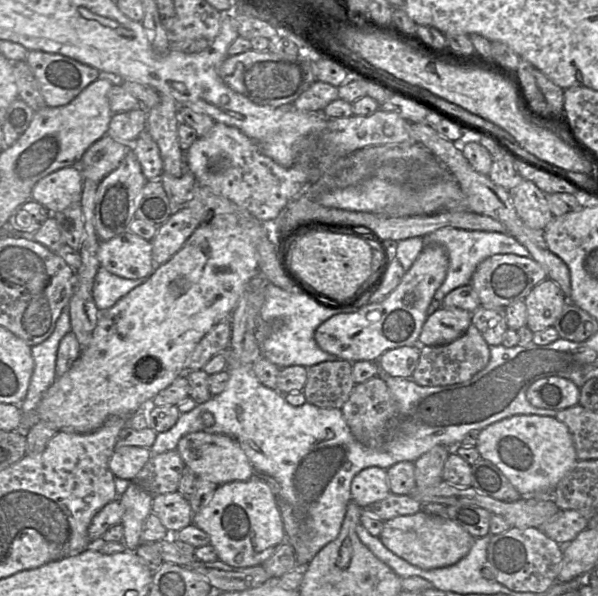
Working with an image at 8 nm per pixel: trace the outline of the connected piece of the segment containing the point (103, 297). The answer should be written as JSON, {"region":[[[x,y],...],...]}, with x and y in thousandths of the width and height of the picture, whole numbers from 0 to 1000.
{"region":[[[174,448],[164,450],[154,495],[166,520],[187,515],[201,500],[221,485],[241,475],[247,466],[212,468],[182,456]]]}

